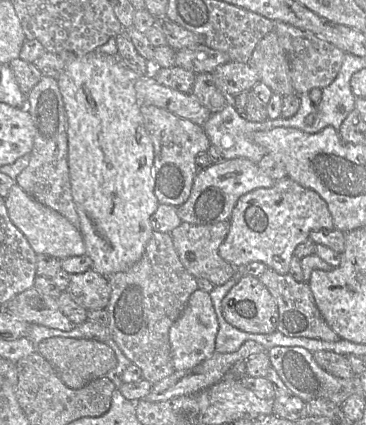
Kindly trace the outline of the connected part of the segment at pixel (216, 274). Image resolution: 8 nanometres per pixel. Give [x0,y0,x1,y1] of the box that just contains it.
[170,220,236,286]

